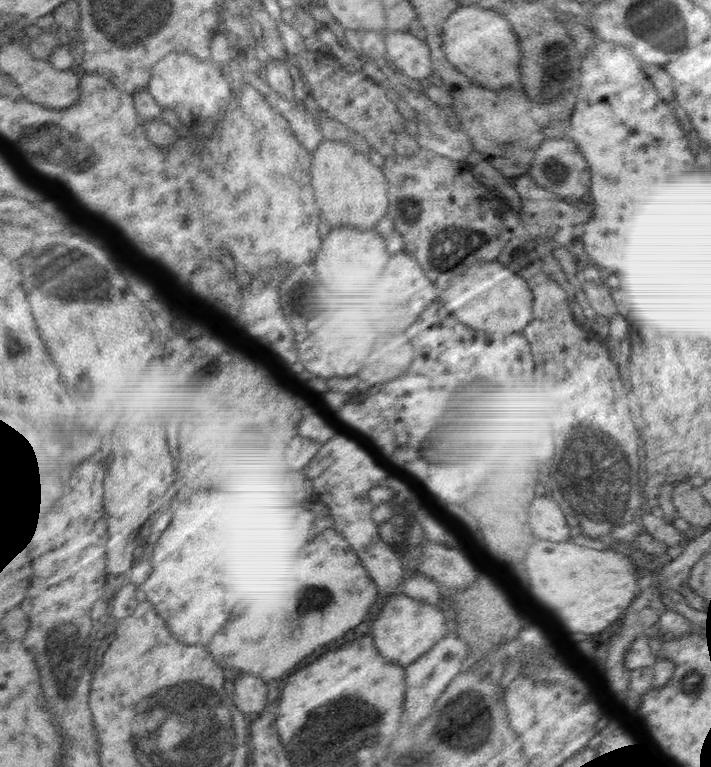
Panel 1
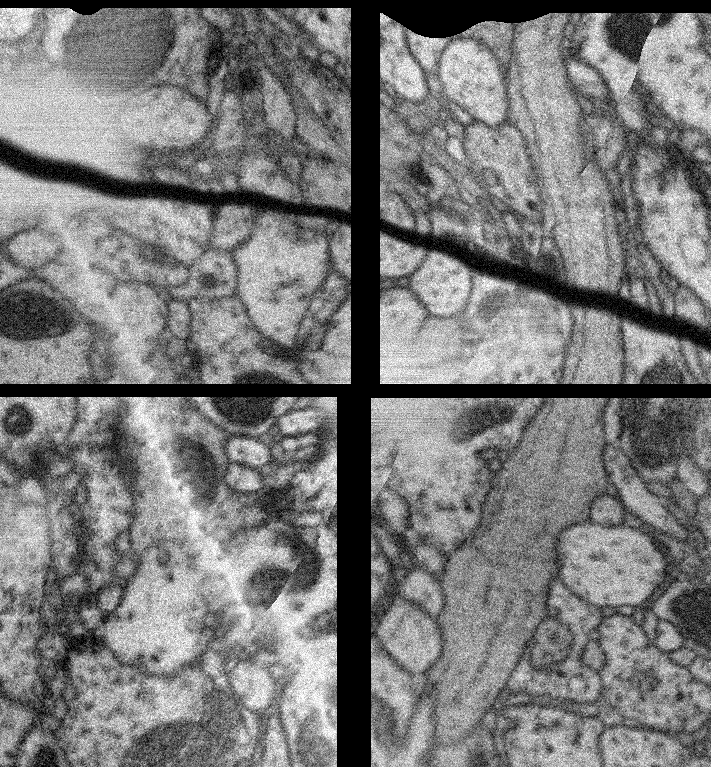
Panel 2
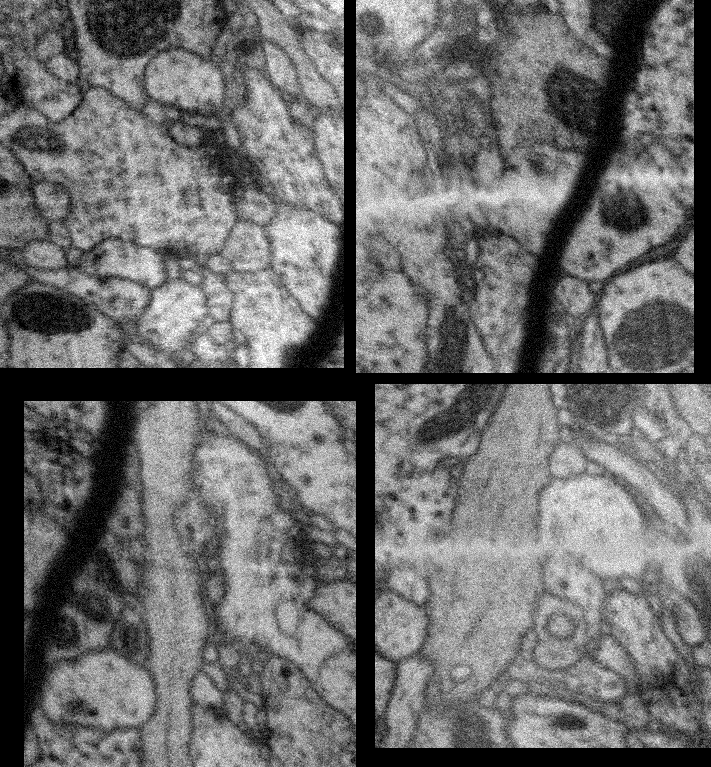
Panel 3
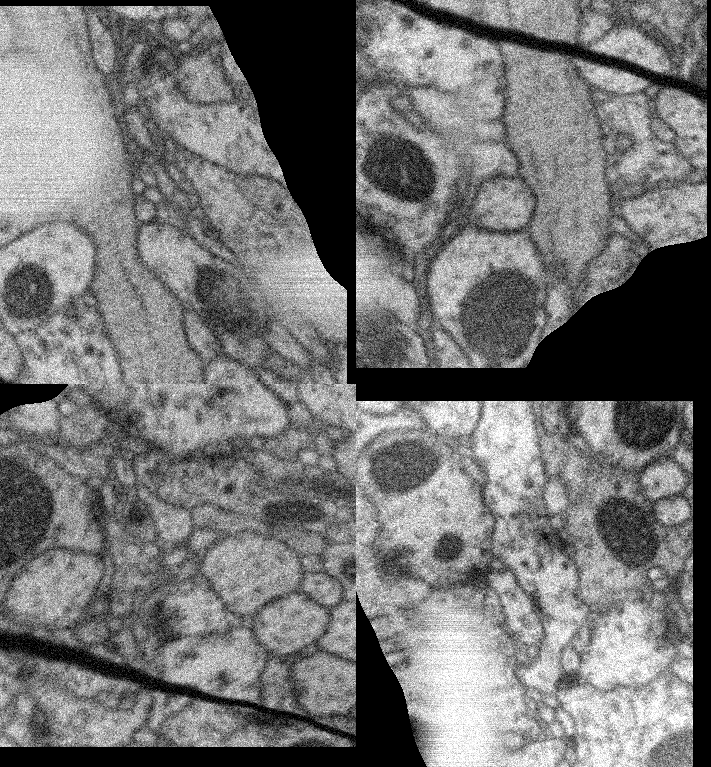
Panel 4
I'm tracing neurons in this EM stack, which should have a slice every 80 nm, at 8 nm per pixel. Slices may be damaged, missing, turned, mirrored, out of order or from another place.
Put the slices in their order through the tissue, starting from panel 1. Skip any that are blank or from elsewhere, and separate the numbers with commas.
1, 3, 2, 4

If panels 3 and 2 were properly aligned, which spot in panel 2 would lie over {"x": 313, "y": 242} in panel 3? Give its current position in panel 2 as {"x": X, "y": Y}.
{"x": 293, "y": 267}

